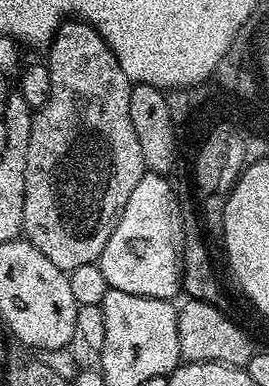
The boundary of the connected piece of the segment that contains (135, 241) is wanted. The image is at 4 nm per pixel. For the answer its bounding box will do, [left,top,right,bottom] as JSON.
[101,172,182,301]

